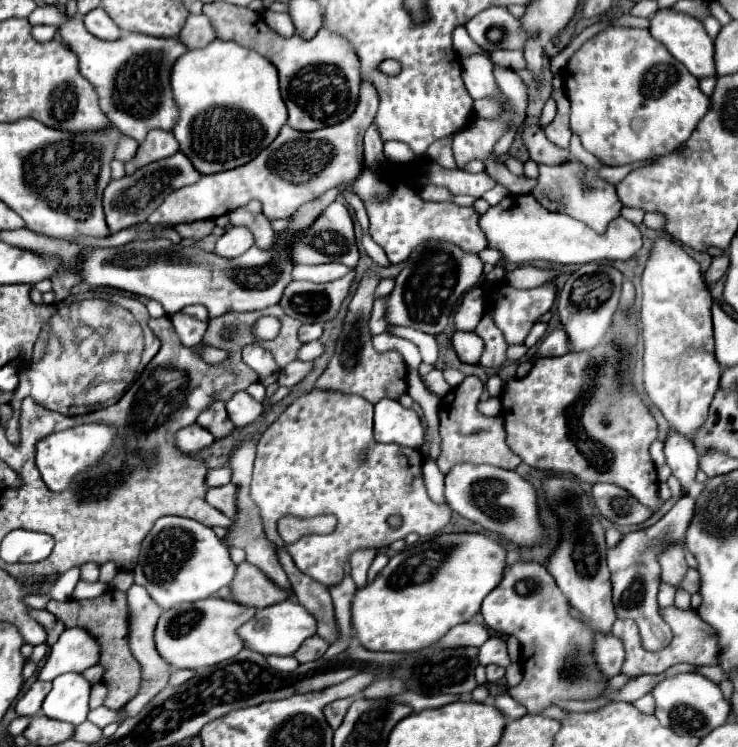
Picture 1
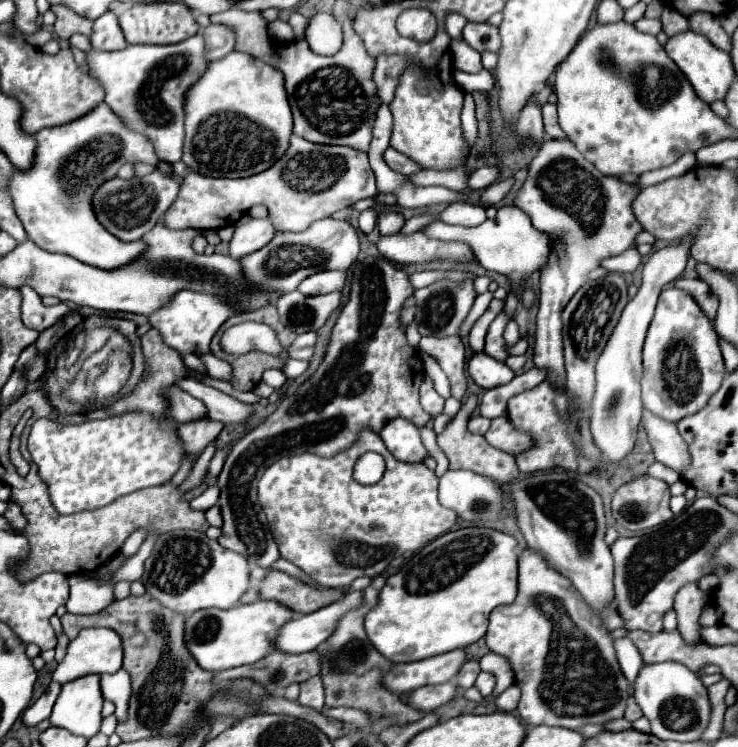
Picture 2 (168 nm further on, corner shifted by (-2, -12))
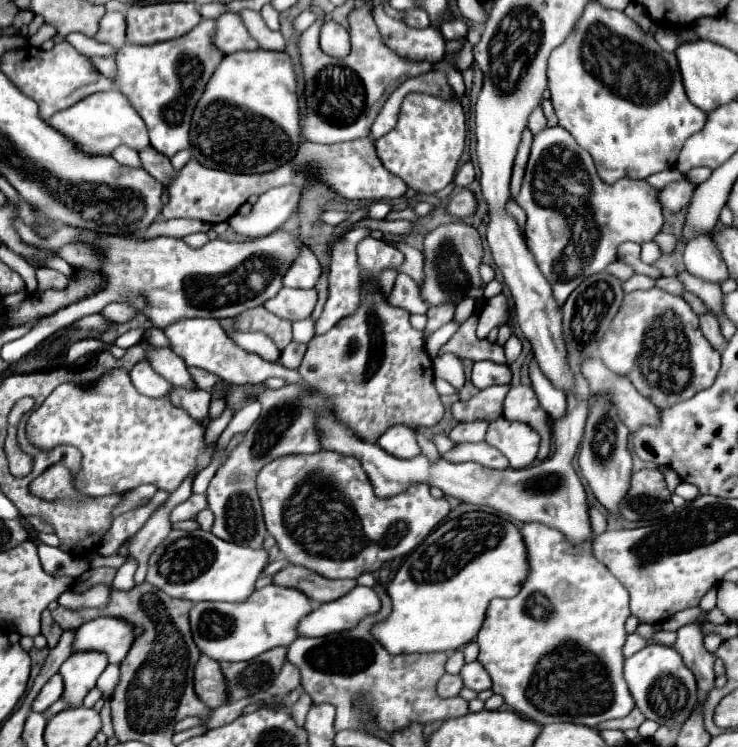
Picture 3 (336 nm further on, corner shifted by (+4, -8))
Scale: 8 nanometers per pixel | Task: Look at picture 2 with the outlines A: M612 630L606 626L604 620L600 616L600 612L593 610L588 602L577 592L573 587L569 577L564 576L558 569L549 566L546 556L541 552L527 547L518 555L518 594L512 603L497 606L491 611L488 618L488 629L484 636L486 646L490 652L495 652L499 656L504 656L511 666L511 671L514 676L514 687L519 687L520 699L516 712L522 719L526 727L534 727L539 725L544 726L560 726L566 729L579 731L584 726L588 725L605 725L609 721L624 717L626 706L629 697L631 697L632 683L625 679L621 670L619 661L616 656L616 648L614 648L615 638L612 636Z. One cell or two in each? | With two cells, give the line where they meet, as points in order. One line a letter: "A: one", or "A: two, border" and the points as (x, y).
A: one

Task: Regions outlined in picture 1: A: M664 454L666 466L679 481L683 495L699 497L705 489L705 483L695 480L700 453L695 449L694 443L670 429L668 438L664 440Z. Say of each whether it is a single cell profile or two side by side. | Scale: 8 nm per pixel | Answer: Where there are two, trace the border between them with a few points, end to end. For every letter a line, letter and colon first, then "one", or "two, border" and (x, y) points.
A: one

